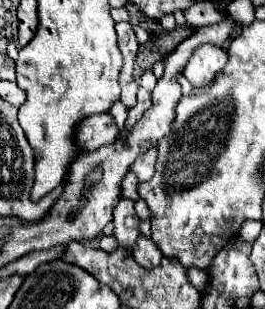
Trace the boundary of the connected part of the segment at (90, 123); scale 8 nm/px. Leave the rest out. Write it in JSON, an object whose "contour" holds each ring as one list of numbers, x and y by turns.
{"contour":[[109,113,103,115,93,115,87,117,85,121,79,123,79,129,75,133,75,139,79,143,79,147,87,149,87,151,95,151,103,145,109,145,117,139,119,129,113,121,113,117]]}

